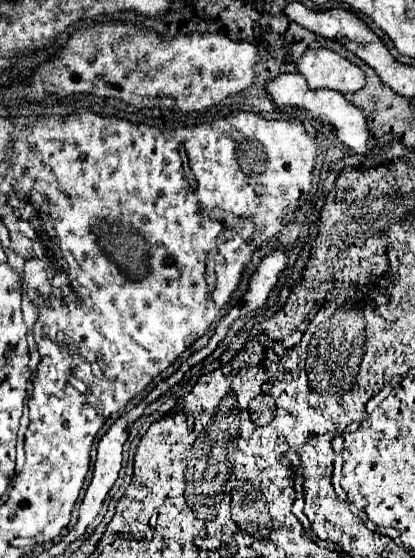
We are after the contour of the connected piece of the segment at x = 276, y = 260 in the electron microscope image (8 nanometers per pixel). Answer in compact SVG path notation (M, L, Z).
M273 251L261 259L259 267L255 269L255 273L249 279L249 287L245 293L243 305L247 309L259 309L267 301L273 285L279 279L279 273L285 269L285 265L287 265L287 257L283 251Z

